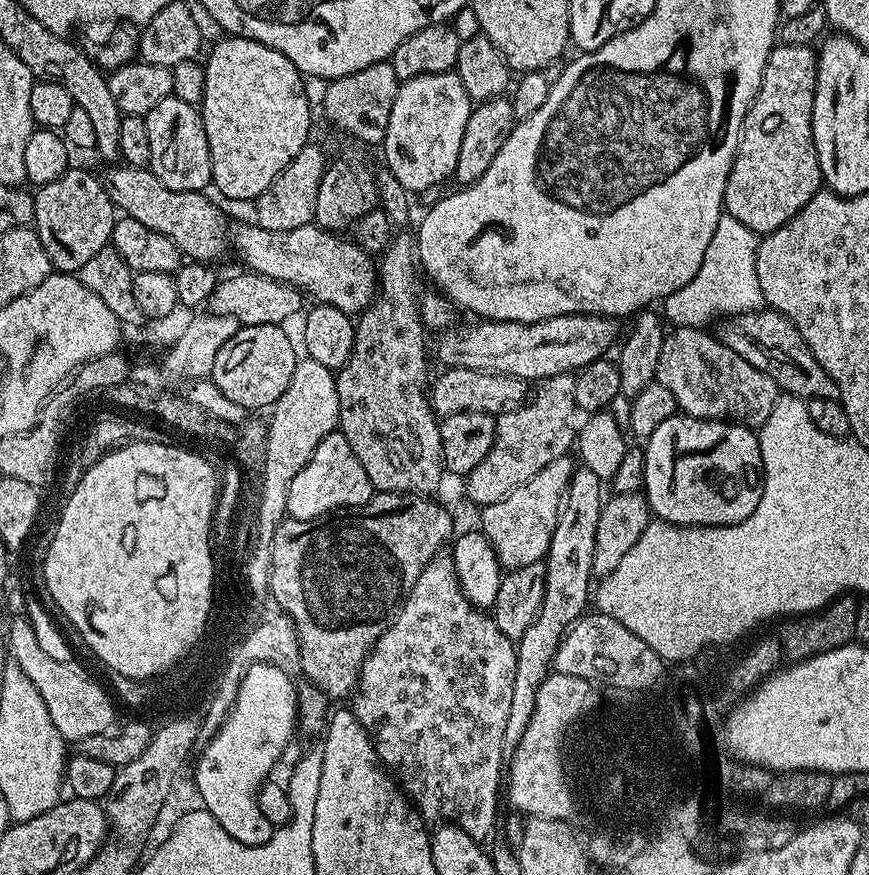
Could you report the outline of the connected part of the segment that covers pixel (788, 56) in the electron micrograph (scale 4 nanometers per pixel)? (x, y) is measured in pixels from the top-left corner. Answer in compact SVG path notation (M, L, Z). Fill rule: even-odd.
M780 44L773 48L770 58L766 62L766 70L762 74L762 86L758 90L758 94L754 98L754 102L750 106L750 110L744 119L744 125L740 131L738 150L736 151L736 157L732 163L732 169L728 175L726 190L724 191L724 212L727 213L727 215L738 218L738 222L742 222L742 226L746 226L750 231L757 234L767 234L778 230L790 218L794 218L794 214L798 214L798 210L802 210L802 206L806 206L806 202L810 202L810 198L814 198L816 192L821 191L822 181L820 179L820 167L818 166L818 154L816 153L814 138L812 137L812 111L814 110L817 59L817 53L807 44L803 44L802 46Z

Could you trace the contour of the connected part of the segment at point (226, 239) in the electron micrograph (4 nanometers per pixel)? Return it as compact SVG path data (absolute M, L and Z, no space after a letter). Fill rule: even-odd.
M112 166L108 173L103 173L102 183L108 191L108 197L123 215L142 222L150 230L158 234L166 234L178 247L181 253L192 262L217 262L230 252L230 224L224 217L224 212L204 192L179 192L170 190L161 180L154 175L151 167L133 168L131 166Z

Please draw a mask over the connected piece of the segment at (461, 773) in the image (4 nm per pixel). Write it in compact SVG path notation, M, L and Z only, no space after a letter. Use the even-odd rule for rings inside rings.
M451 555L435 556L429 564L418 574L418 582L405 598L404 605L396 614L392 625L378 638L378 642L364 659L360 671L360 680L356 684L356 691L350 700L352 713L362 722L362 726L372 738L372 745L376 747L376 755L381 764L398 781L401 789L410 797L411 803L418 809L425 821L447 822L457 824L470 838L481 842L496 828L496 811L500 808L500 775L506 772L506 722L510 719L510 698L514 698L514 680L516 674L516 644L497 626L496 621L485 609L476 607L460 588L456 577L456 567Z

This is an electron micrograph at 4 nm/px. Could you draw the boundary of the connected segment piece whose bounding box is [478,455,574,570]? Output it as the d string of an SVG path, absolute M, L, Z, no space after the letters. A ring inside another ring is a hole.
M571 455L559 456L550 462L550 466L542 466L530 482L522 482L506 498L493 504L483 505L480 516L479 531L492 543L496 557L500 559L501 569L511 570L525 568L531 564L541 563L548 555L548 547L556 529L556 521L560 519L560 509L568 494L574 471Z

